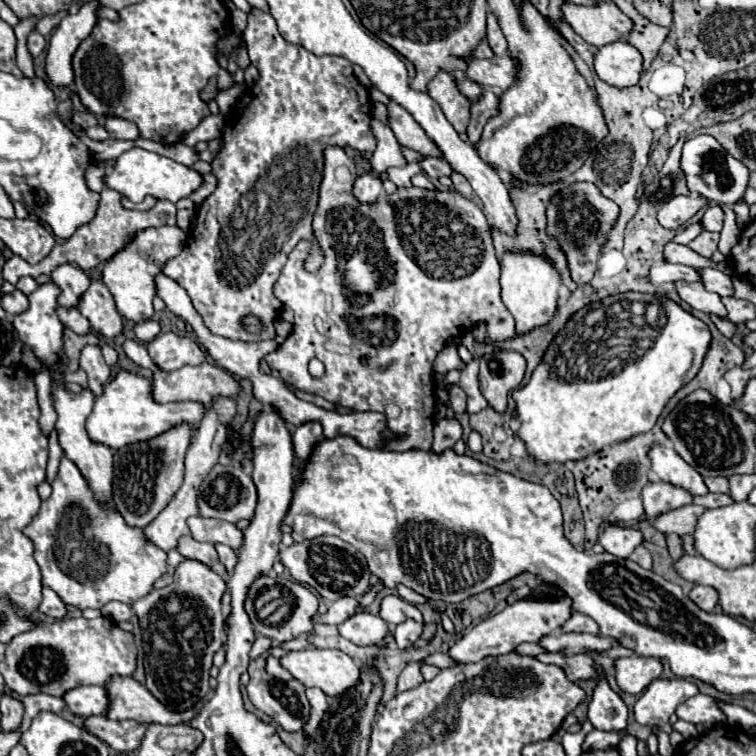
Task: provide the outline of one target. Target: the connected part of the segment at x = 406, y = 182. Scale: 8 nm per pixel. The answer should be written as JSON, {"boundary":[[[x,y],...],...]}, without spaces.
{"boundary":[[[409,162],[403,168],[389,168],[387,178],[397,186],[411,186],[411,178],[421,172],[421,166],[417,162]]]}

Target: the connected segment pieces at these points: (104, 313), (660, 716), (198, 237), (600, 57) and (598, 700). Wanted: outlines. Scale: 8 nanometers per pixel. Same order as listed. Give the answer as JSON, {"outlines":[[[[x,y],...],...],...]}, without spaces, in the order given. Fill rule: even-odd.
{"outlines":[[[[91,282],[87,292],[81,296],[79,312],[91,322],[91,328],[101,336],[117,338],[123,334],[123,316],[119,316],[115,300],[103,282]]],[[[685,678],[653,680],[635,704],[635,720],[643,726],[658,727],[671,734],[673,728],[669,723],[669,716],[681,702],[695,696],[697,692],[699,692],[697,684]]],[[[251,8],[249,18],[247,18],[247,28],[243,32],[243,42],[247,46],[249,52],[249,60],[251,64],[259,70],[259,80],[249,88],[249,94],[243,94],[241,100],[235,104],[235,108],[231,110],[231,114],[225,118],[225,128],[223,128],[223,136],[221,136],[221,150],[215,156],[215,160],[211,162],[211,172],[215,174],[217,188],[215,192],[197,208],[197,226],[189,232],[187,244],[183,248],[183,252],[179,256],[175,256],[173,260],[169,260],[163,268],[165,276],[171,276],[181,288],[187,290],[195,310],[201,314],[205,326],[209,328],[209,332],[229,338],[229,340],[241,340],[241,342],[261,342],[261,340],[273,340],[275,338],[275,322],[279,320],[283,302],[273,294],[273,284],[279,278],[279,272],[283,268],[283,264],[287,262],[289,252],[297,246],[299,240],[307,238],[313,240],[313,232],[311,232],[311,220],[313,214],[317,210],[317,202],[319,202],[319,184],[323,180],[323,148],[329,146],[339,146],[339,148],[353,148],[359,152],[367,152],[371,154],[375,150],[375,136],[371,132],[371,98],[365,86],[361,86],[357,82],[357,78],[353,78],[353,70],[351,70],[351,62],[347,58],[341,56],[315,56],[311,52],[307,52],[301,46],[293,46],[289,42],[283,40],[283,36],[277,30],[277,24],[273,20],[273,16],[269,12],[263,12],[259,8]],[[245,314],[255,314],[263,320],[265,328],[259,334],[249,334],[243,330],[243,326],[239,324],[239,318]]],[[[613,42],[599,48],[595,56],[595,72],[597,76],[615,86],[629,88],[639,82],[643,70],[643,56],[637,48],[627,42]]],[[[599,664],[597,670],[597,686],[589,700],[589,720],[597,730],[625,730],[627,728],[627,704],[621,700],[617,692],[611,690],[605,672]]]]}

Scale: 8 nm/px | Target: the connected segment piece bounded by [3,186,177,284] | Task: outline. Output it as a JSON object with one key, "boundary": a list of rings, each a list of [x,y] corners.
{"boundary":[[[105,186],[103,192],[101,192],[97,214],[91,222],[83,224],[65,244],[59,244],[57,248],[53,248],[49,252],[49,256],[45,256],[39,264],[29,264],[21,256],[11,256],[3,266],[3,278],[11,284],[17,284],[17,280],[21,276],[33,276],[33,278],[42,274],[49,276],[59,264],[79,264],[83,270],[91,270],[91,268],[107,262],[117,250],[121,250],[137,230],[149,227],[175,226],[177,224],[177,208],[175,208],[173,202],[159,200],[147,212],[133,212],[133,210],[125,210],[121,206],[121,198],[123,196],[119,196],[119,192]]]}

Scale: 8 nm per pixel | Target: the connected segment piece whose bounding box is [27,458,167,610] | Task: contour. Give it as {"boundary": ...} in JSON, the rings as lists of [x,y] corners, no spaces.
{"boundary":[[[61,458],[59,474],[51,488],[51,496],[41,502],[39,514],[27,526],[27,536],[35,544],[35,560],[41,568],[43,586],[53,588],[65,604],[73,604],[81,610],[103,608],[111,600],[133,604],[135,600],[147,596],[153,590],[155,580],[167,572],[167,554],[145,540],[141,528],[127,526],[119,512],[103,512],[103,508],[91,500],[91,492],[87,492],[87,480],[83,480],[83,474],[79,468],[75,468],[75,464],[71,464],[71,460]]]}

